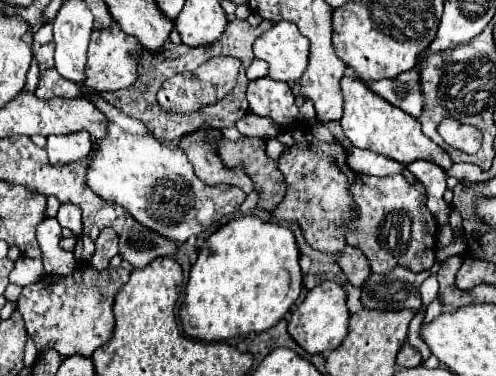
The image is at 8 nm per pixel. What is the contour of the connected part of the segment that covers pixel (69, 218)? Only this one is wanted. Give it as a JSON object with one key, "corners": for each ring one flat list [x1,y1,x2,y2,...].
{"corners":[[62,204,58,210,56,220,60,222,62,228,72,230,74,236,82,236,82,212,74,204]]}

